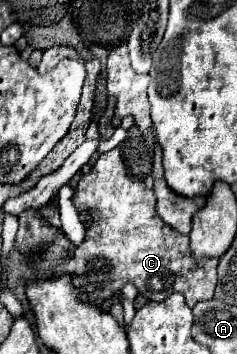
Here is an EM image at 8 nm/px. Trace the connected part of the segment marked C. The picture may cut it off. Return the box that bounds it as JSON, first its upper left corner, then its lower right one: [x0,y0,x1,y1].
[16,148,218,308]

